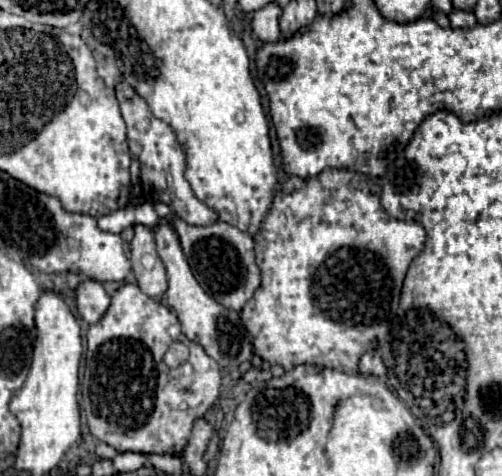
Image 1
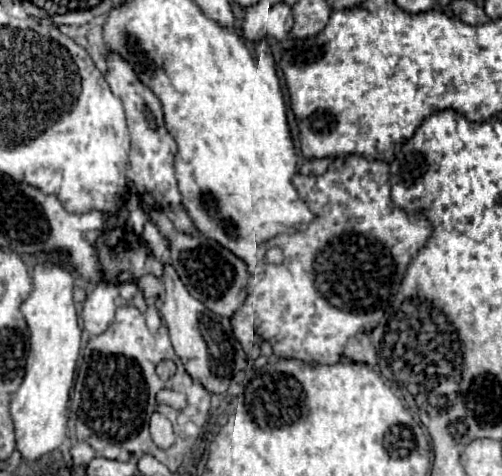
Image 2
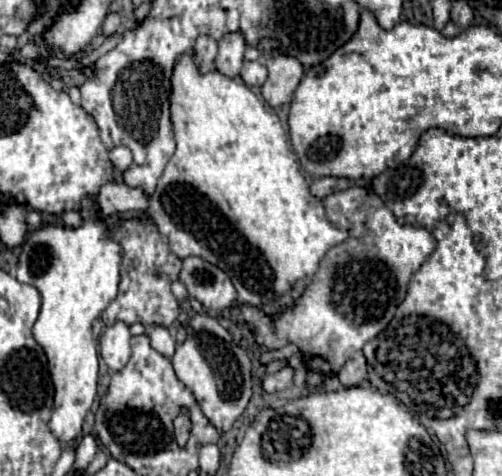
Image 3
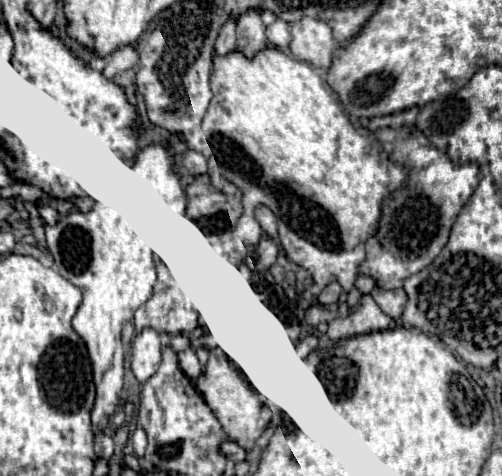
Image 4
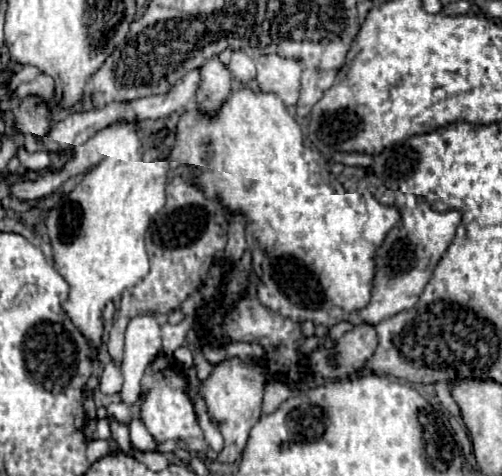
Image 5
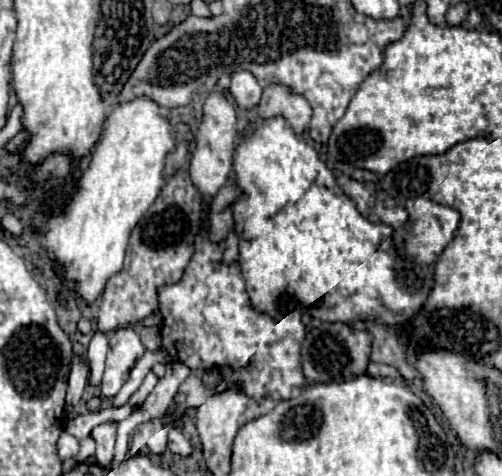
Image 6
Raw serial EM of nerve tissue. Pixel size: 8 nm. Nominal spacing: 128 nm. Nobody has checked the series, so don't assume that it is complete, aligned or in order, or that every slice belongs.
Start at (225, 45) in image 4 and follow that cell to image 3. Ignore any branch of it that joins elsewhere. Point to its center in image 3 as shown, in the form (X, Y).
(206, 48)

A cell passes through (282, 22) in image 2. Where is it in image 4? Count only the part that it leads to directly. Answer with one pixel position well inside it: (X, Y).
(280, 33)

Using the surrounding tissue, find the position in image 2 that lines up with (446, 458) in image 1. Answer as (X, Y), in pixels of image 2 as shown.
(435, 453)

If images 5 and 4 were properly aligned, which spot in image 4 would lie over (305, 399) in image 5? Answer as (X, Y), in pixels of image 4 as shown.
(339, 354)

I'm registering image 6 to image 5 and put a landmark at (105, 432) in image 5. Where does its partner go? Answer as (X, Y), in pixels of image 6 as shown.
(82, 441)

